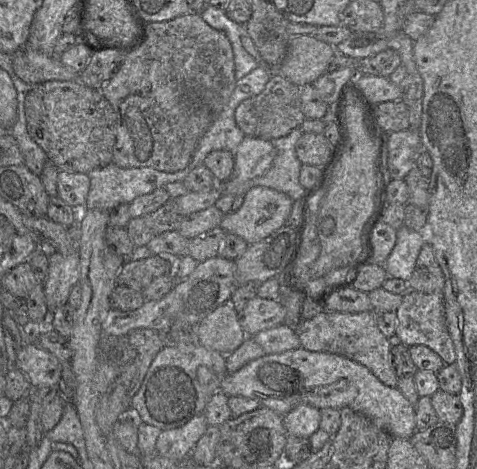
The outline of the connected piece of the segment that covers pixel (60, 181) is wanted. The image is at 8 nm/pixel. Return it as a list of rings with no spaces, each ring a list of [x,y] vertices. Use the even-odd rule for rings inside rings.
[[[59,171],[57,176],[57,196],[75,209],[85,208],[90,189],[87,174]]]

